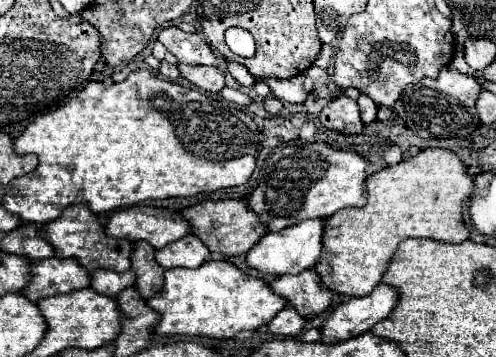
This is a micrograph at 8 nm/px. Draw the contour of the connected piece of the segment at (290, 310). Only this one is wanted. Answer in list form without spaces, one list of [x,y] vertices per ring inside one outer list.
[[[286,307],[268,323],[268,327],[272,333],[278,333],[284,337],[296,337],[304,329],[304,323],[306,319],[300,313],[296,313],[294,307]]]

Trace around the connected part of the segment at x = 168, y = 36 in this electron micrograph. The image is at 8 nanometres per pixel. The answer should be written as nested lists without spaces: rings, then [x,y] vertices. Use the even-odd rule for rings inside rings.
[[[166,27],[160,31],[158,41],[178,57],[180,63],[188,65],[220,65],[218,57],[206,45],[198,33],[184,33],[178,27]]]

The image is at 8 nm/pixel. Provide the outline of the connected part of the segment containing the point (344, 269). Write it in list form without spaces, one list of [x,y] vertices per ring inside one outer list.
[[[424,149],[416,157],[372,173],[366,179],[368,201],[364,207],[336,211],[326,221],[324,247],[316,271],[336,293],[368,295],[382,283],[384,271],[398,243],[408,237],[430,237],[460,243],[470,237],[462,219],[462,203],[474,191],[474,179],[460,157],[450,149]]]

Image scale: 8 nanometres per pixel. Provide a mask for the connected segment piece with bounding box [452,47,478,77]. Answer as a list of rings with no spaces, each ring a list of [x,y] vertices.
[[[456,47],[456,51],[454,51],[454,59],[452,59],[452,67],[458,69],[460,73],[464,73],[464,75],[478,77],[478,73],[474,73],[472,67],[468,67],[468,63],[466,63],[466,59],[464,59],[464,53],[462,53],[462,47]]]

